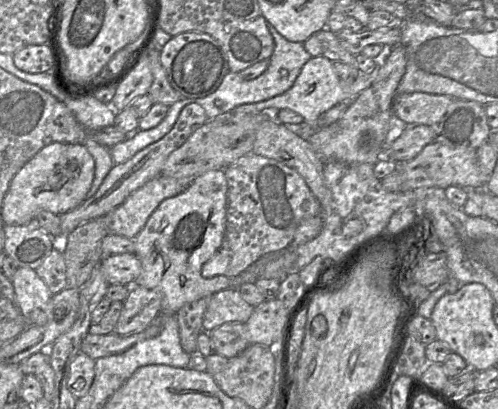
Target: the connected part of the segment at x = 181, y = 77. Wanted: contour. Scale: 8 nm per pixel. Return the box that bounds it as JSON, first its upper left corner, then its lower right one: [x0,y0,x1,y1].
[160,32,230,98]

